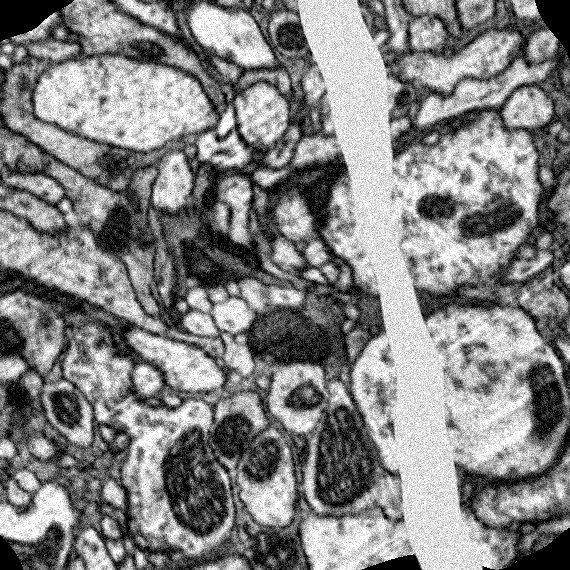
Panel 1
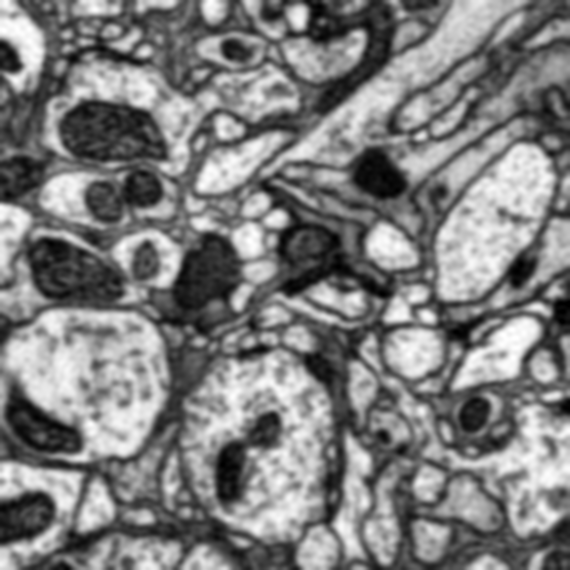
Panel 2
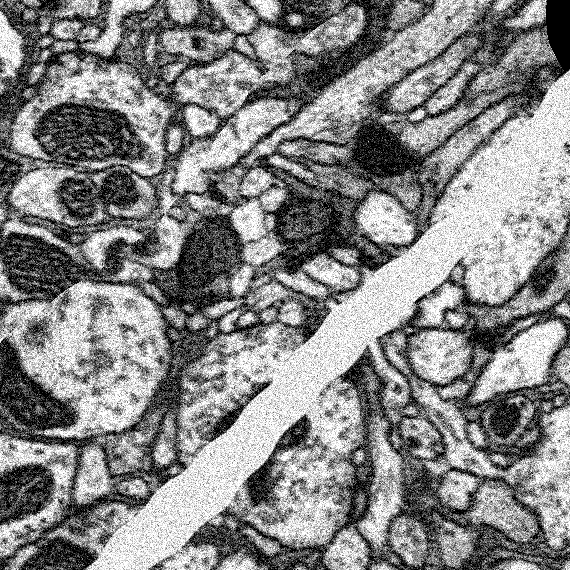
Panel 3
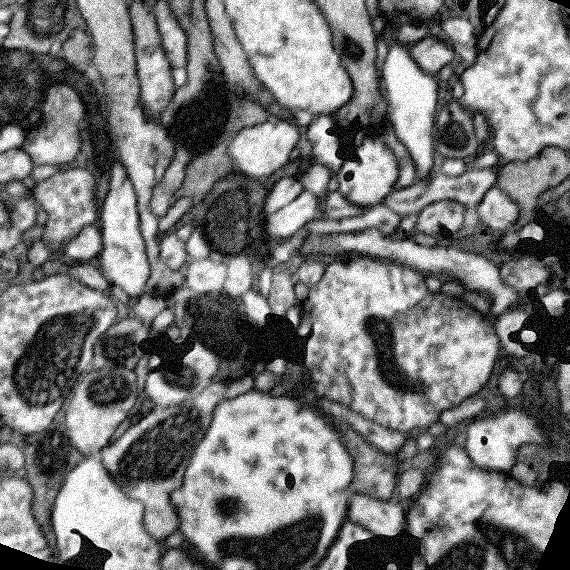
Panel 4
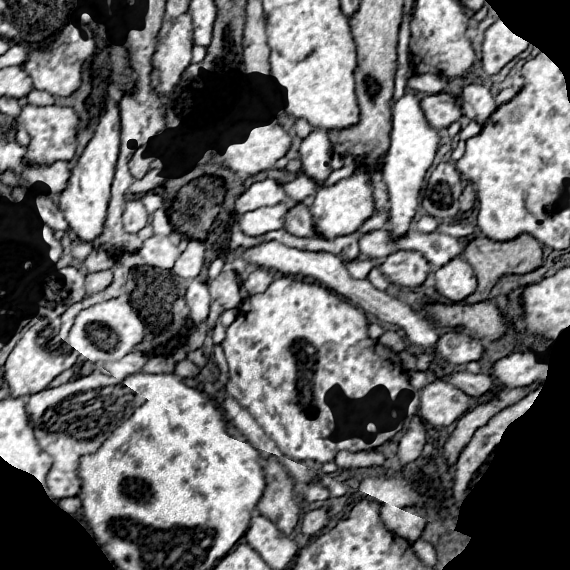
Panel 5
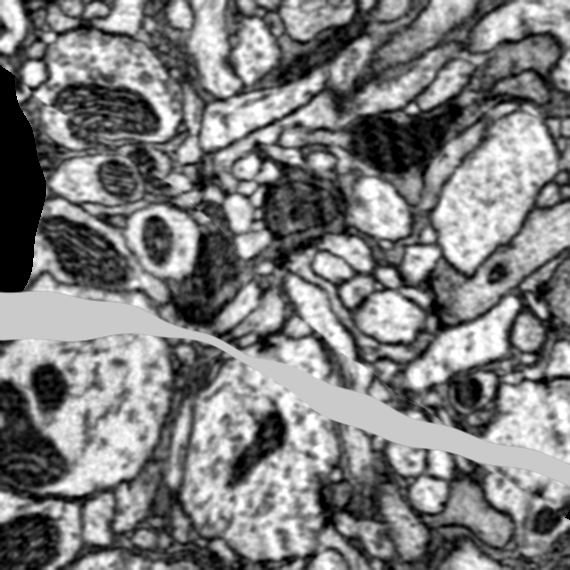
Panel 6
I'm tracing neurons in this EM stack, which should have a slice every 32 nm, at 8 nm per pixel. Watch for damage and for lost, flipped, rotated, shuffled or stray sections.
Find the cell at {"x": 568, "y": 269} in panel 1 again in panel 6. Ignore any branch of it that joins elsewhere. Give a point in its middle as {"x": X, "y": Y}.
{"x": 145, "y": 540}

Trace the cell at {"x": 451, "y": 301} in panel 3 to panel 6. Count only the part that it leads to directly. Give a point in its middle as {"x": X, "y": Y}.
{"x": 420, "y": 259}

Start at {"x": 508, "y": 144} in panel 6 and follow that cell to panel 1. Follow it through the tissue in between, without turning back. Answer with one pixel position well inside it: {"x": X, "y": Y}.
{"x": 112, "y": 98}

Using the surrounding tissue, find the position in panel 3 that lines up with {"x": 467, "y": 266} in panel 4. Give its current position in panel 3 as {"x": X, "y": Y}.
{"x": 388, "y": 481}

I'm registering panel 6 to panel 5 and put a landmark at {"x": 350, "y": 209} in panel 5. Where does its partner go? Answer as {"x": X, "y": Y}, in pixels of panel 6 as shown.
{"x": 399, "y": 327}

